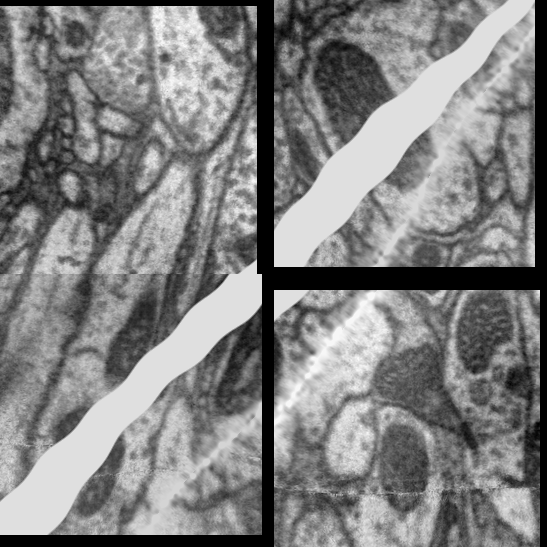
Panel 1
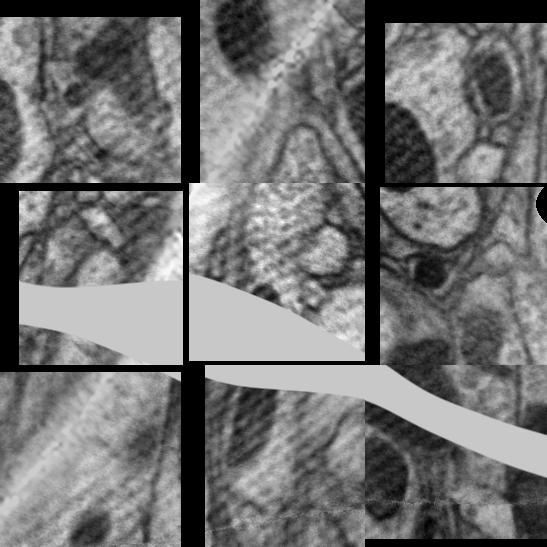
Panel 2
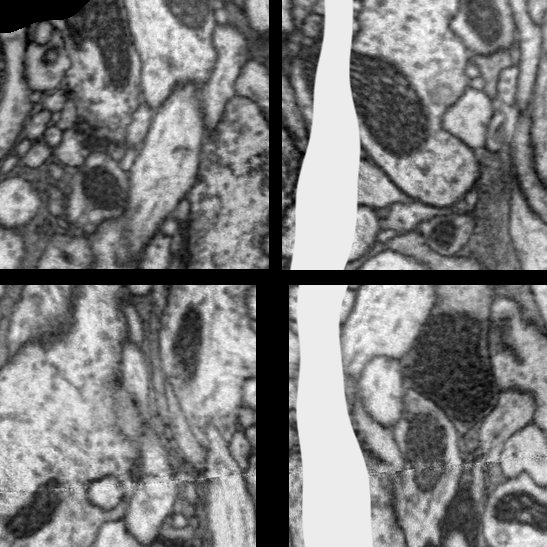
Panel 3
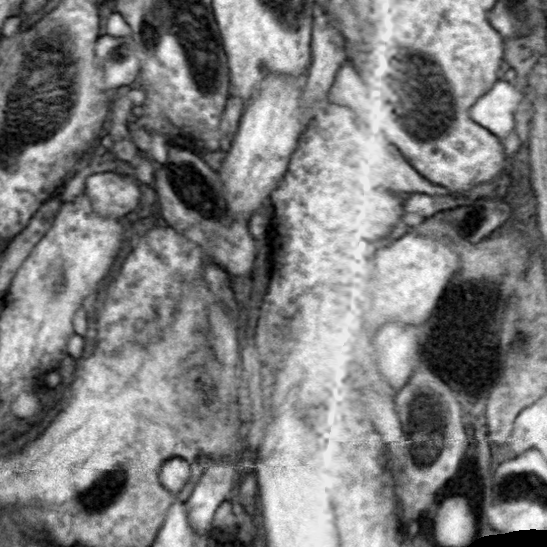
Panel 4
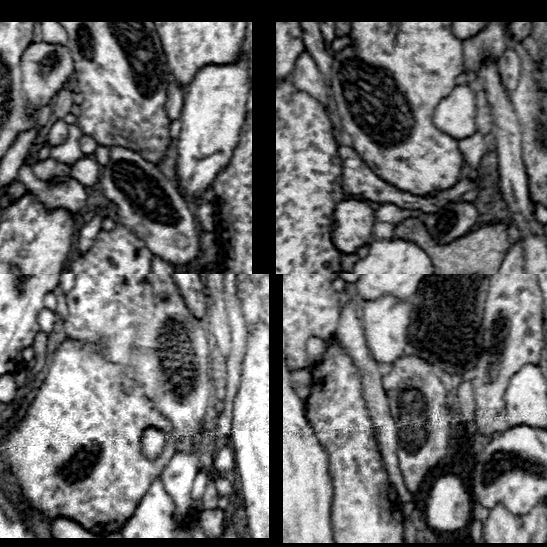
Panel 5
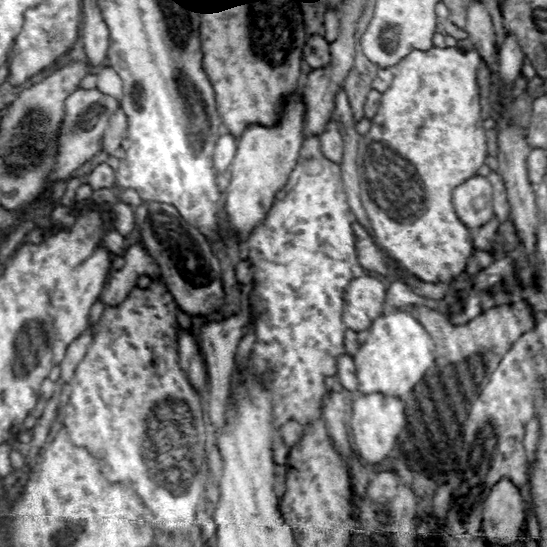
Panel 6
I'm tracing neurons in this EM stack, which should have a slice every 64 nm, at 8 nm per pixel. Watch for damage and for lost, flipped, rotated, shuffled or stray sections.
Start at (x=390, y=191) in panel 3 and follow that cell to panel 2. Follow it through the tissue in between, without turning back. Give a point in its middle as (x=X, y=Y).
(x=336, y=218)

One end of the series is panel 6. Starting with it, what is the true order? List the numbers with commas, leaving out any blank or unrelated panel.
6, 5, 4, 3, 2, 1

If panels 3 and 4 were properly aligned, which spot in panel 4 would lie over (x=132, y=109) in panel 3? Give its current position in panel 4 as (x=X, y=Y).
(x=218, y=110)

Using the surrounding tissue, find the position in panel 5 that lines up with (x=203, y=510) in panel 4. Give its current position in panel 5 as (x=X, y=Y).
(x=182, y=478)

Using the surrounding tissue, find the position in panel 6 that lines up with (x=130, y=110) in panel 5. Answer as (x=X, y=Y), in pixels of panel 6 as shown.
(x=175, y=164)

